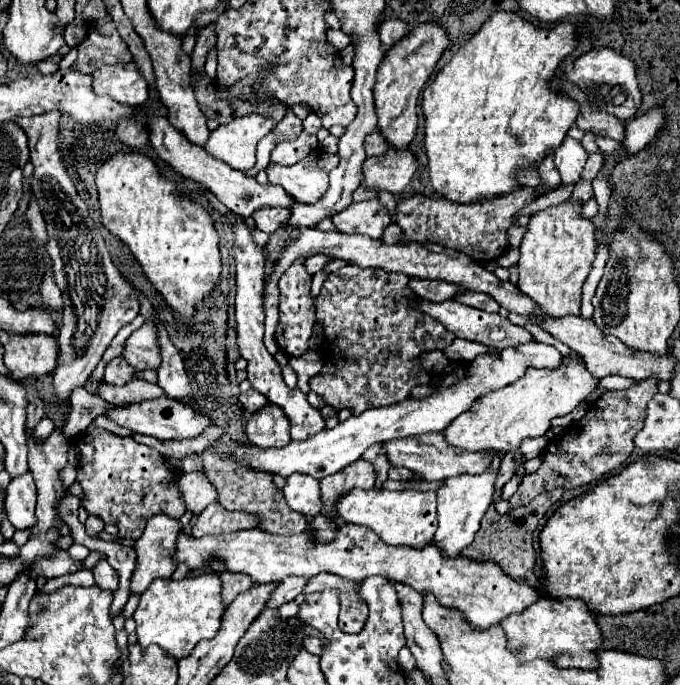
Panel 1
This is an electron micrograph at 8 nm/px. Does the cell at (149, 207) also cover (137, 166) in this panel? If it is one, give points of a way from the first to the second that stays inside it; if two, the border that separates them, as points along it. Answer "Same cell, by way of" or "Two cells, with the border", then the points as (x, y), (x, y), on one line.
Same cell, by way of (137, 189)

